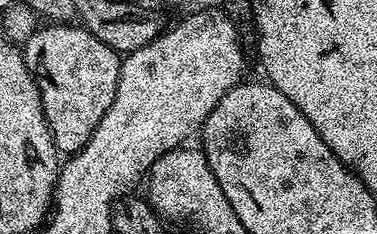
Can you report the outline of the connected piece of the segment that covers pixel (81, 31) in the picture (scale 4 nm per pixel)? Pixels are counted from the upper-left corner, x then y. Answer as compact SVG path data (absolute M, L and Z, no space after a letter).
M49 23L38 28L25 41L23 56L41 96L53 146L61 155L77 153L89 142L115 99L122 58L77 23Z

